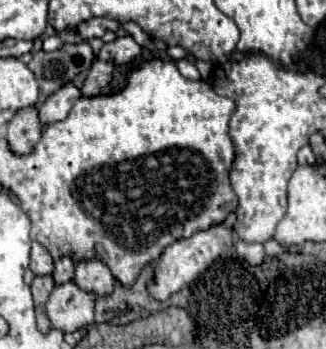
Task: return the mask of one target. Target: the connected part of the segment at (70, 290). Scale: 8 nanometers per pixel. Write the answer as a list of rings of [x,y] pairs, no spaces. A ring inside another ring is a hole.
[[[73,280],[57,284],[47,300],[47,314],[51,328],[75,332],[93,322],[95,294],[81,290]]]

